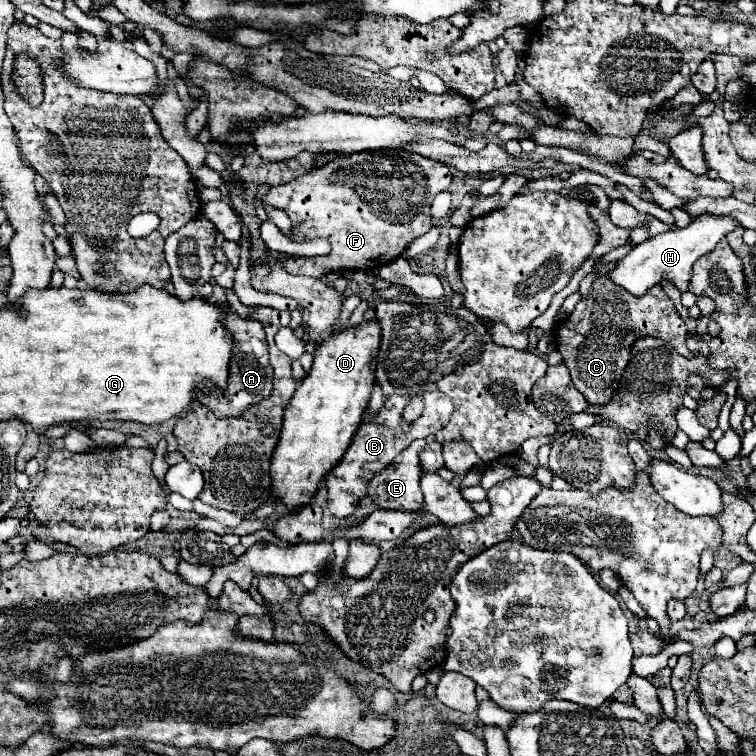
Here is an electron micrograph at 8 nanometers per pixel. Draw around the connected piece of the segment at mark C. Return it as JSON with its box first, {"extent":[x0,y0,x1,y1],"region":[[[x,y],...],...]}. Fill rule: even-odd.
{"extent":[554,271,694,403],"region":[[[610,271],[598,275],[588,297],[576,303],[566,321],[554,333],[556,349],[562,353],[562,363],[570,369],[574,387],[590,403],[606,403],[614,395],[616,383],[622,377],[630,359],[630,347],[640,337],[660,337],[668,341],[682,357],[692,359],[694,353],[686,347],[686,325],[678,315],[674,303],[660,285],[648,289],[646,295],[636,297],[610,279]]]}

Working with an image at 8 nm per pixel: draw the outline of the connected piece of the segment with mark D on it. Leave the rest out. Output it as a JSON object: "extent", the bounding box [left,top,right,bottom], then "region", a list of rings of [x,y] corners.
{"extent":[270,319,382,509],"region":[[[370,319],[368,323],[362,323],[358,327],[348,327],[340,331],[332,331],[316,349],[314,363],[310,373],[302,379],[302,385],[292,395],[286,411],[284,411],[284,427],[280,433],[280,441],[272,455],[270,475],[272,475],[272,489],[274,495],[280,497],[290,509],[298,509],[306,505],[312,495],[316,493],[318,485],[322,483],[326,471],[342,459],[346,447],[350,445],[350,439],[354,437],[354,431],[358,429],[362,415],[368,407],[370,395],[374,391],[374,371],[376,371],[376,357],[378,347],[382,339],[382,327],[376,319]]]}

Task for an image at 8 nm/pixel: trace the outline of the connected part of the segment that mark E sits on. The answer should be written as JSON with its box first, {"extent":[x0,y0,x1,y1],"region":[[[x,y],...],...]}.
{"extent":[368,441,426,511],"region":[[[414,441],[406,447],[382,473],[368,483],[368,497],[380,509],[418,511],[422,509],[422,491],[418,491],[418,479],[422,475],[418,453],[426,441]]]}

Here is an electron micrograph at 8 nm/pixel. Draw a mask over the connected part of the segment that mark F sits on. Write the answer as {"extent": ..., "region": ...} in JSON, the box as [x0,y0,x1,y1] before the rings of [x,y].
{"extent":[261,149,452,279],"region":[[[400,149],[362,151],[348,155],[348,159],[334,159],[330,165],[312,169],[290,183],[270,187],[261,200],[288,213],[292,219],[292,241],[302,243],[318,237],[330,241],[332,249],[322,257],[288,253],[278,257],[278,263],[290,275],[322,279],[328,271],[380,269],[398,259],[416,237],[430,231],[430,203],[450,183],[452,173],[444,163]]]}

